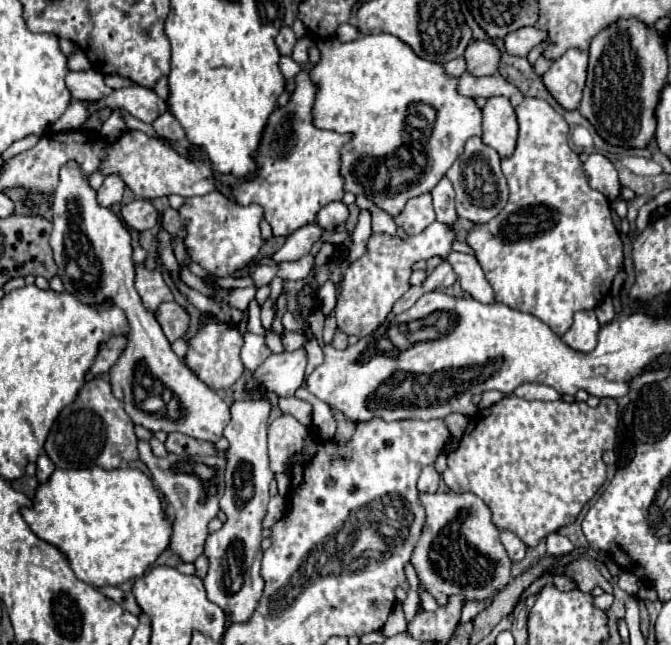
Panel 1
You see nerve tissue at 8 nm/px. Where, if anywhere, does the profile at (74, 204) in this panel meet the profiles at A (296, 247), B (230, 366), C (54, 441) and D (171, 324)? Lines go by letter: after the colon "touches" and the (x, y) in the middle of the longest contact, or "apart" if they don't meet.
A: apart
B: touches (197, 376)
C: touches (120, 400)
D: touches (162, 328)

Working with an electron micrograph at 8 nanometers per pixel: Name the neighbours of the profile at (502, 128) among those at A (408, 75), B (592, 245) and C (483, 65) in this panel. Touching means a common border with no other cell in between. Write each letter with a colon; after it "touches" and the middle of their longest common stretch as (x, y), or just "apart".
A: touches (481, 121)
B: touches (517, 132)
C: apart

